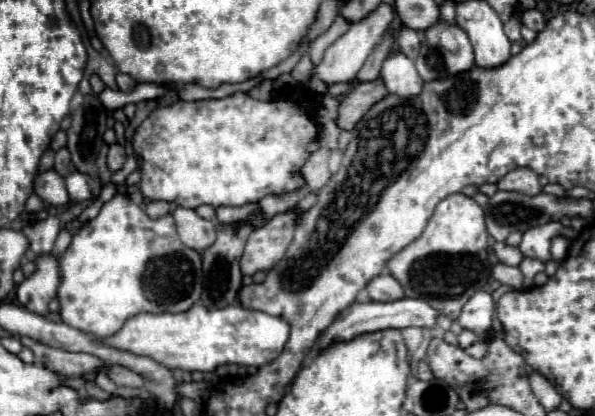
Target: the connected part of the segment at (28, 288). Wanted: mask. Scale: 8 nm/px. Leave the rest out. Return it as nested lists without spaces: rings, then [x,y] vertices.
[[[53,254],[43,256],[37,260],[35,274],[25,278],[17,286],[17,300],[29,312],[39,314],[39,316],[47,316],[49,302],[55,298],[59,282],[61,282],[61,276],[59,276],[57,258]]]

